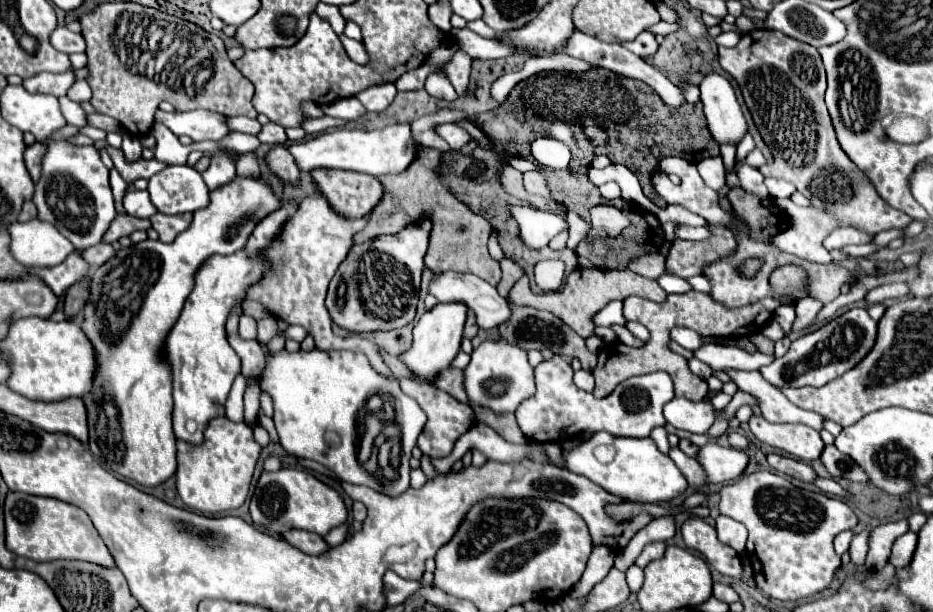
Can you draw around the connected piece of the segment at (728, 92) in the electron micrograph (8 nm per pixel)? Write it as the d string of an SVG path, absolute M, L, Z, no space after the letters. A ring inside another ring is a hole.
M711 71L703 77L699 89L711 135L719 143L737 145L747 131L747 123L729 79Z

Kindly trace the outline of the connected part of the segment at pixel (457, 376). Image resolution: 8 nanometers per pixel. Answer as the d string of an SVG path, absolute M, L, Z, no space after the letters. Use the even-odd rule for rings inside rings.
M447 367L447 369L441 371L439 375L435 375L431 381L433 381L433 383L429 383L429 385L437 387L437 389L441 389L441 391L447 391L447 393L453 395L455 399L459 399L461 403L469 403L469 405L471 405L467 393L465 393L465 387L463 387L463 371L461 371L461 369Z

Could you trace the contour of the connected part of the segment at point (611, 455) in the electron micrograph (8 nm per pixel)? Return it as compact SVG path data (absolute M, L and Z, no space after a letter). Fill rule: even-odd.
M607 431L595 433L591 439L581 441L573 449L563 449L563 469L583 475L607 489L613 495L619 495L627 501L645 501L659 503L669 501L681 495L687 489L687 481L677 465L663 455L653 439L633 439L633 437L615 437Z

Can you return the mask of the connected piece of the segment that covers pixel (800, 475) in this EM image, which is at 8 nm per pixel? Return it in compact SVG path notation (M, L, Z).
M771 453L771 455L767 455L767 461L769 461L769 465L771 465L775 471L785 473L785 475L795 477L795 479L805 481L805 483L811 483L811 481L817 477L815 471L813 471L807 463L797 461L797 459L791 459L791 457L783 457L783 455Z

